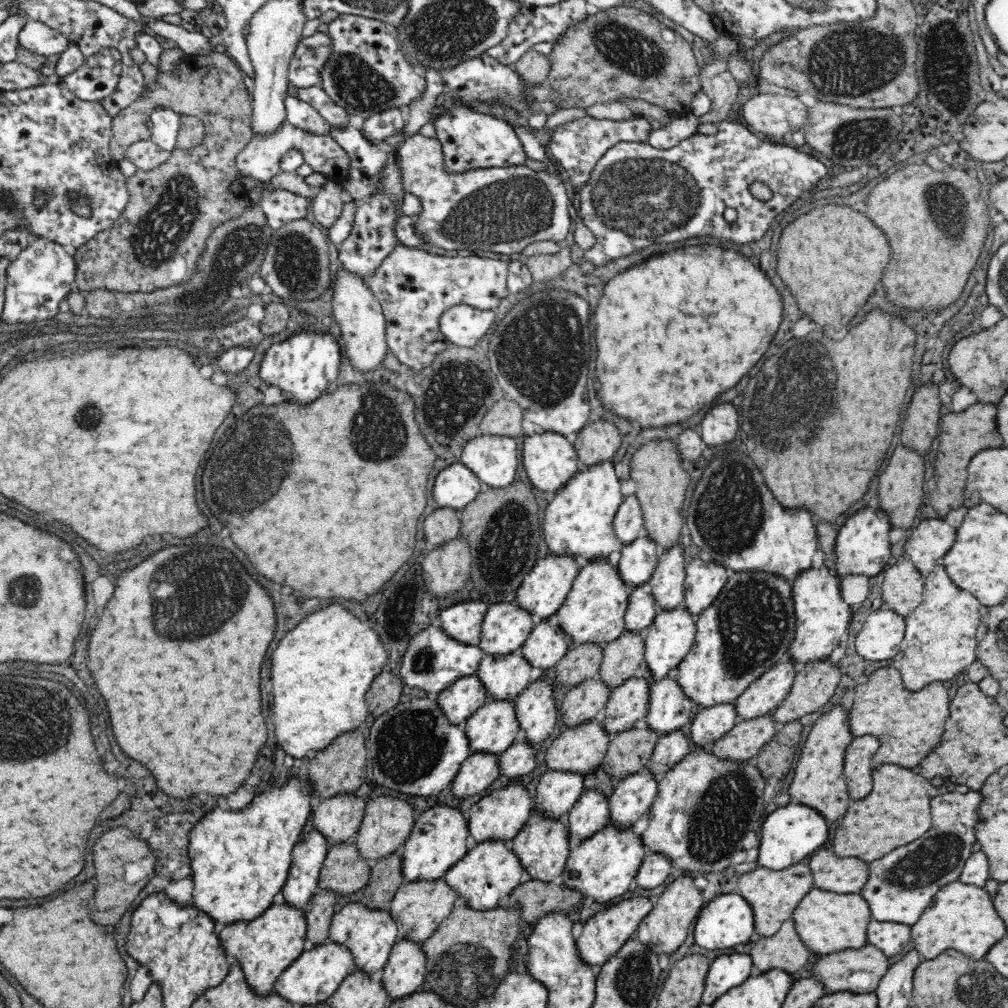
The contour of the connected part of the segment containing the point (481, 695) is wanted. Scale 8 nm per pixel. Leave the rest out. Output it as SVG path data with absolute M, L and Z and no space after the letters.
M478 675L462 676L435 698L452 724L464 725L480 706L489 702L487 690Z

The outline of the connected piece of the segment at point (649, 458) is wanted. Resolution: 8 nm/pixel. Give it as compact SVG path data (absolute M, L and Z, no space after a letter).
M647 442L632 456L630 476L635 482L636 491L634 495L639 500L642 509L645 533L652 538L652 541L656 542L656 546L661 551L668 551L680 544L678 537L684 526L684 522L682 522L682 506L684 506L688 484L690 484L690 476L686 472L686 466L681 464L682 460L679 457L679 451L676 452L674 442Z

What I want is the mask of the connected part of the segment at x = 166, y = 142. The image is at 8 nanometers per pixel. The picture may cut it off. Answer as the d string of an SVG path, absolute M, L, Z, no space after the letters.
M157 107L149 119L151 141L164 150L175 152L180 123L180 114L170 109L158 109Z

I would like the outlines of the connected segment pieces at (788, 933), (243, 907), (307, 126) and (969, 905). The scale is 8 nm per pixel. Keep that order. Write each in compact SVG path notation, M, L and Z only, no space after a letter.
M794 919L785 920L780 930L771 937L761 937L748 949L752 957L754 973L765 973L767 970L780 969L790 974L804 968L809 948L798 935Z
M290 776L286 786L266 786L264 792L242 812L212 810L189 836L189 857L193 878L193 906L205 912L216 924L250 922L272 906L274 896L283 889L291 852L300 840L306 820L318 798L311 784Z
M286 92L285 106L287 111L287 121L303 130L311 132L318 136L331 136L330 130L332 127L329 122L326 122L310 104L303 102L302 99L288 95Z
M959 880L942 886L920 920L910 926L912 948L923 960L932 960L944 950L957 950L973 960L982 960L986 952L1006 936L1006 927L992 906L992 896L985 888Z

